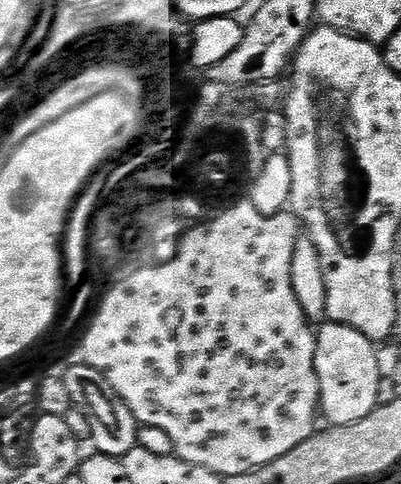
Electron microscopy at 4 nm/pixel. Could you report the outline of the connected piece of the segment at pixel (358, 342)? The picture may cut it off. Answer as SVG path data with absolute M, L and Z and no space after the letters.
M322 322L316 337L315 373L319 377L320 414L324 418L326 415L334 427L346 427L355 421L363 421L363 417L371 414L382 398L378 348L367 337L363 337L363 333L342 323Z

